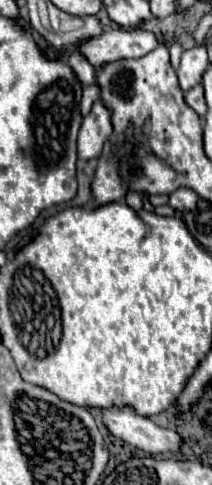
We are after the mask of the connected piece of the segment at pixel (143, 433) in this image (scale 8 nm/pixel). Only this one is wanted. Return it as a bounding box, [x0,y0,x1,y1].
[103,406,183,454]

